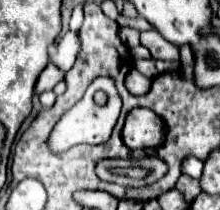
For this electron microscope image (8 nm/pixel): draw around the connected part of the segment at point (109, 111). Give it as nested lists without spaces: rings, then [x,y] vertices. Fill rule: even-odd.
[[[95,81],[89,85],[83,99],[71,109],[71,135],[61,139],[55,153],[63,153],[73,145],[87,143],[87,145],[101,145],[107,143],[111,131],[119,117],[119,95],[109,81]],[[103,89],[107,93],[107,103],[103,107],[93,103],[93,93]]]

